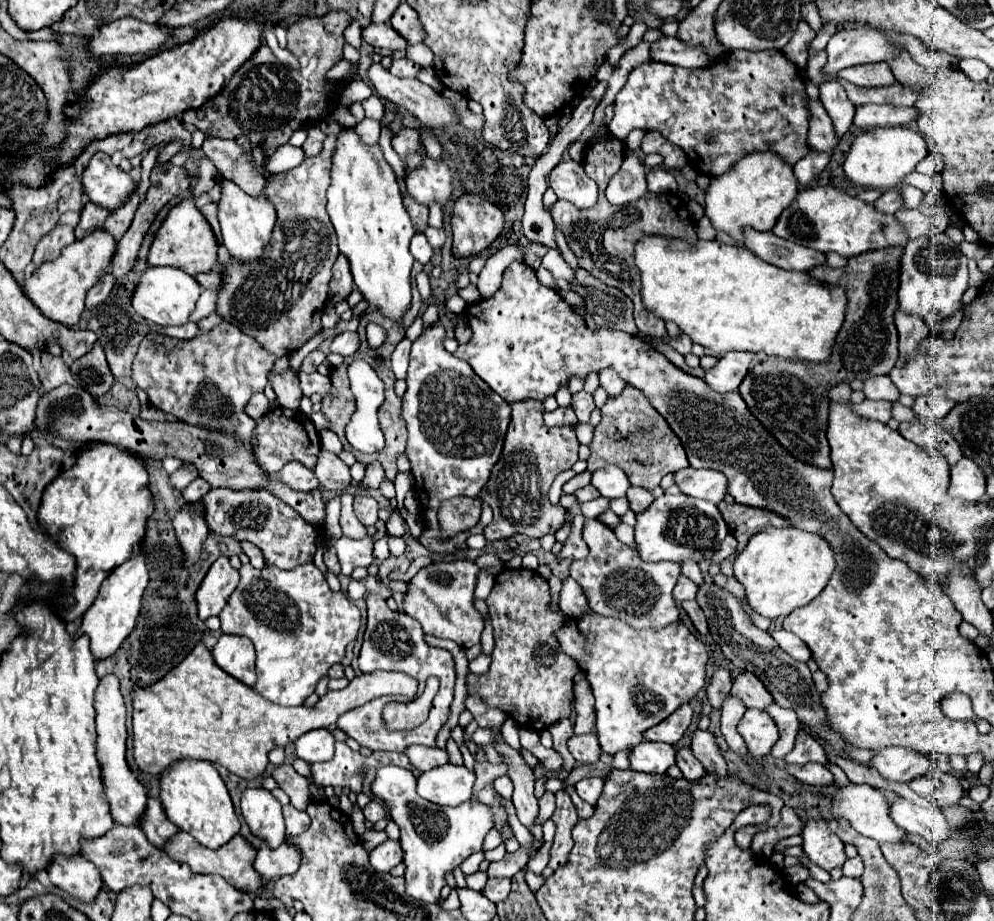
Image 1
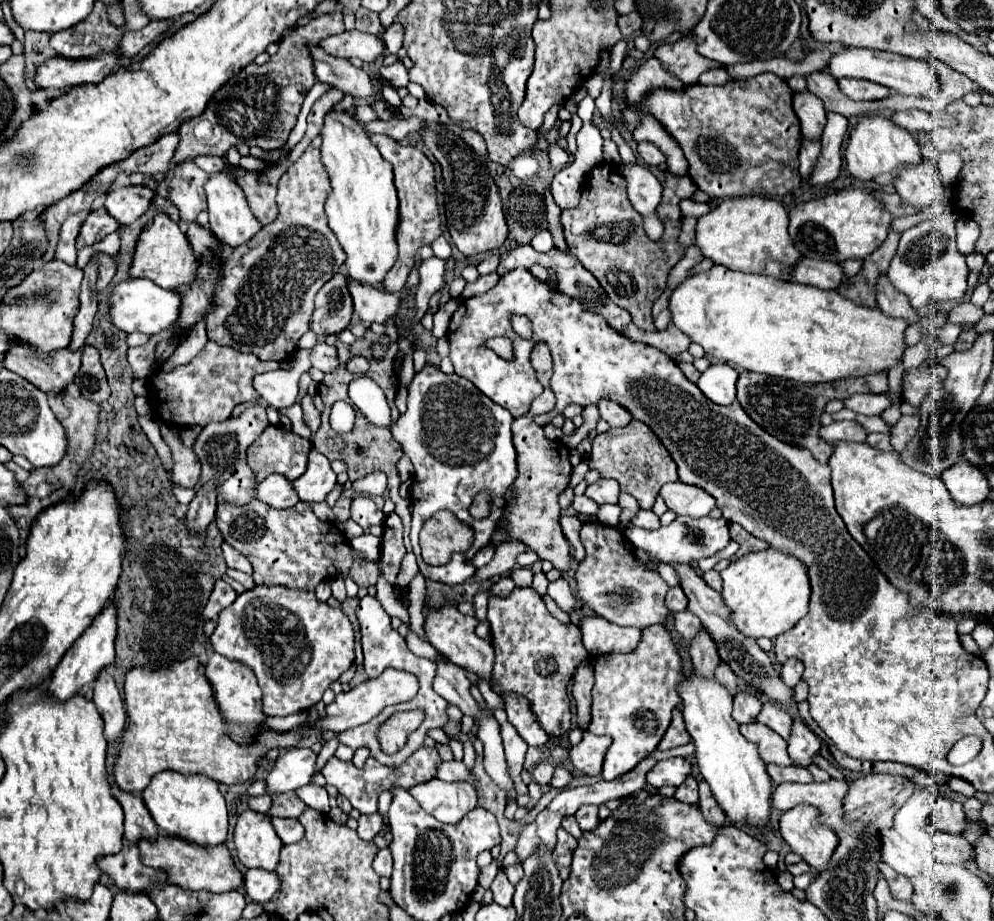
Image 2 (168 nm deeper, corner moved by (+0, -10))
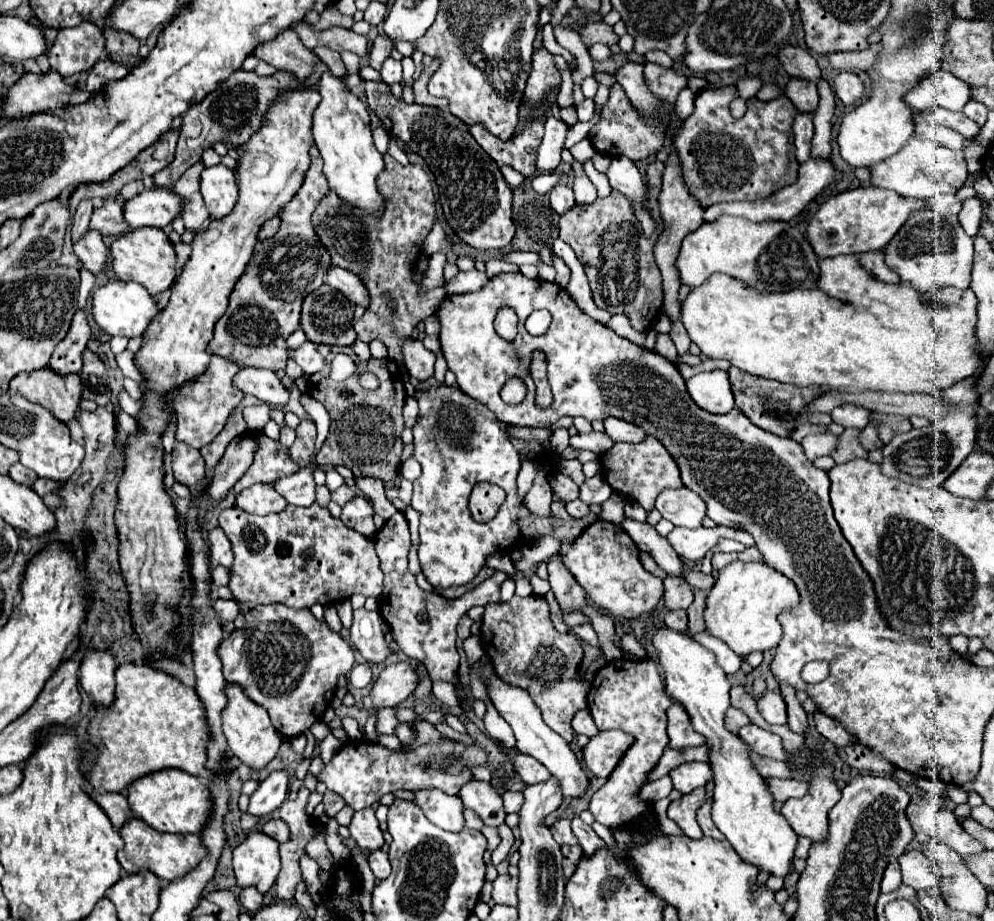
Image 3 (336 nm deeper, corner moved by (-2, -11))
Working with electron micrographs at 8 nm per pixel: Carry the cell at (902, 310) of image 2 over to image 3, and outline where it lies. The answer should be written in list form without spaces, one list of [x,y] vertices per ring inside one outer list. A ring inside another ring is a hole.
[[[879,250],[875,252],[863,252],[859,254],[859,262],[861,266],[879,282],[887,282],[887,284],[899,284],[899,278],[893,270],[889,270],[883,262],[883,254]]]

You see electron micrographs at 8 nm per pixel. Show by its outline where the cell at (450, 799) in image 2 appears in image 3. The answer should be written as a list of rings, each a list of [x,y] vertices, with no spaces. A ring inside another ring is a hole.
[[[415,790],[415,802],[425,816],[439,828],[459,832],[465,826],[463,802],[459,796],[445,794],[443,790]]]

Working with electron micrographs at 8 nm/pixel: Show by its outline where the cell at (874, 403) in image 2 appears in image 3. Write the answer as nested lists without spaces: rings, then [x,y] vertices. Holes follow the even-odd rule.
[[[841,404],[835,410],[831,410],[831,418],[833,422],[843,424],[845,428],[855,426],[855,428],[865,428],[869,422],[869,410],[865,410],[863,406],[857,404]]]

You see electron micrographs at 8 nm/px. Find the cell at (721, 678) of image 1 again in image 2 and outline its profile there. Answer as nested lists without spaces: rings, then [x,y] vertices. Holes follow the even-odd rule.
[[[703,627],[691,639],[689,653],[691,653],[691,659],[693,659],[695,673],[705,675],[705,677],[713,677],[715,675],[715,667],[719,663],[719,655],[717,655],[715,641],[711,639],[711,635]]]

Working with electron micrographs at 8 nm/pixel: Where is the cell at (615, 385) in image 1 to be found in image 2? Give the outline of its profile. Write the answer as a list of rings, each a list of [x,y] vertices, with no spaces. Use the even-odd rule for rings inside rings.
[[[599,401],[597,407],[601,413],[601,419],[605,419],[609,427],[625,427],[631,423],[631,415],[627,413],[627,409],[623,409],[621,405],[615,405],[613,401]]]

